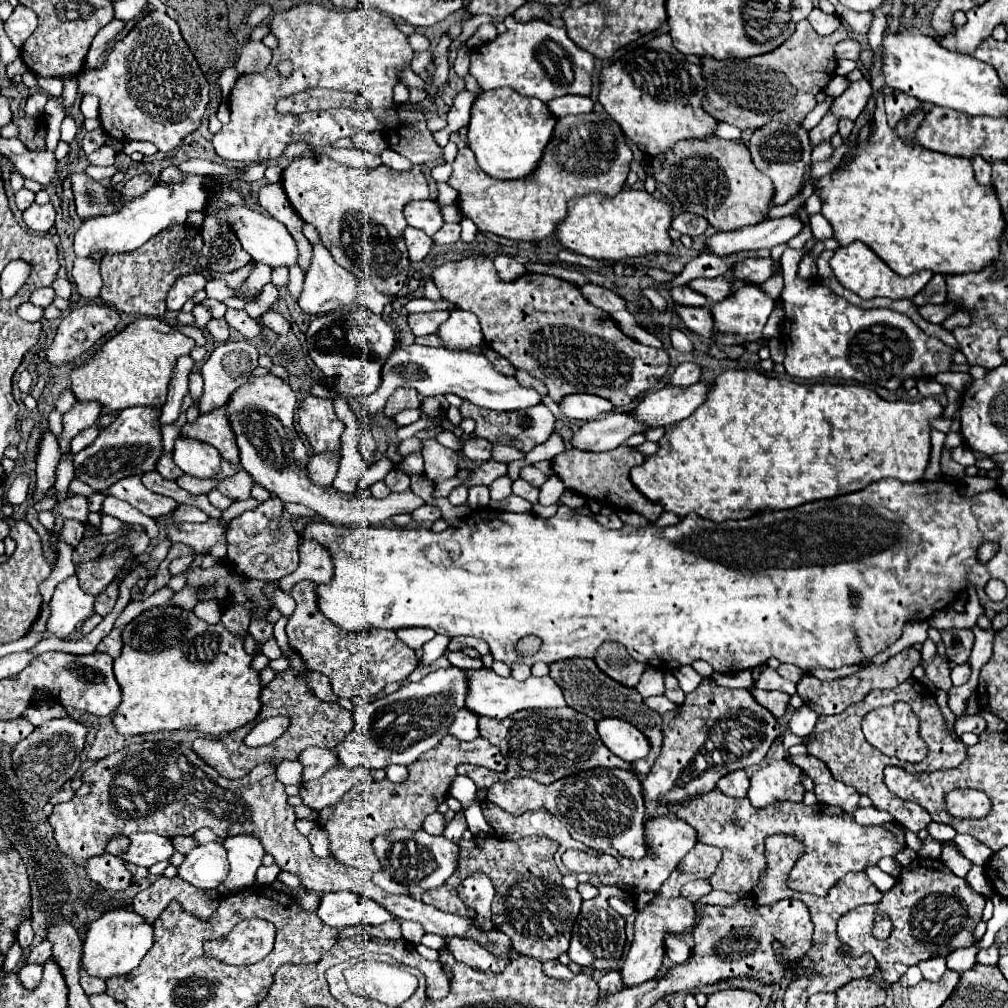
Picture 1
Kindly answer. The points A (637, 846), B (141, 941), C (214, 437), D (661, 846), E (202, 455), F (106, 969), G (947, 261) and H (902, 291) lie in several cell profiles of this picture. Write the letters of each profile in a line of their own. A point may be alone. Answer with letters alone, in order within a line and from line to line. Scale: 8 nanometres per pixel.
A
B F
C
D
E
G
H

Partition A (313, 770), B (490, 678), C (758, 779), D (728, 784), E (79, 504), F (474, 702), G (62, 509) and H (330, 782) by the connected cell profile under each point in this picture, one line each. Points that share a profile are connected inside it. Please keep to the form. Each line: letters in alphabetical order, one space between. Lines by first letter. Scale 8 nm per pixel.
A
B F
C
D
E G
H

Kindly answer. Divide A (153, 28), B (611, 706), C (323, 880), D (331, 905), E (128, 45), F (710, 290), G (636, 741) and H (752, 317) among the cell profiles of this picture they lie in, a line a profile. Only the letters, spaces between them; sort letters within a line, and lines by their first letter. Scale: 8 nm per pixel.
A E
B
C
D
F
G
H

